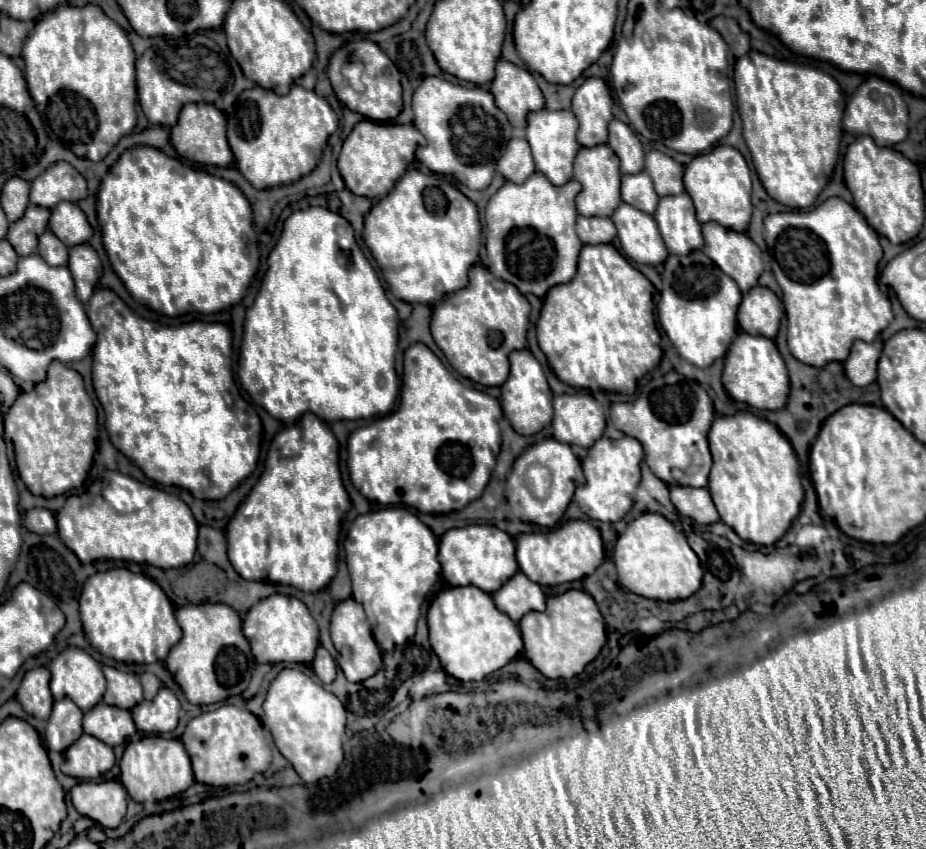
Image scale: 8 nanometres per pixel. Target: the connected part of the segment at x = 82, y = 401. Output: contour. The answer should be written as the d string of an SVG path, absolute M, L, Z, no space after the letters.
M54 360L54 364L50 364L46 380L40 382L32 392L22 392L16 398L16 402L4 416L4 434L14 442L18 474L34 496L54 498L72 488L80 488L92 466L92 458L96 452L96 436L98 436L96 408L84 390L82 376L76 370Z

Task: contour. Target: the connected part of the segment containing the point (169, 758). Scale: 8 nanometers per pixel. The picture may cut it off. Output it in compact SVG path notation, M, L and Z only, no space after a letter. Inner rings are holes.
M144 736L140 742L130 742L120 760L120 782L134 802L158 802L184 792L194 784L188 752L180 740L166 740L162 736Z

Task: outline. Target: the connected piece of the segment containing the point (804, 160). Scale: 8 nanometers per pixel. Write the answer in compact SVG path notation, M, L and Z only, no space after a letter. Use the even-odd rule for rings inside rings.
M752 50L738 58L734 67L734 86L738 93L738 110L744 126L744 140L750 148L752 164L766 192L790 208L808 208L828 184L840 150L840 120L846 100L838 82L822 70L792 63Z

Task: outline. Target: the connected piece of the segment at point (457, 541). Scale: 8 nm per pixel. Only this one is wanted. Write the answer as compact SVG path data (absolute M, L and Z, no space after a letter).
M466 526L466 528L452 528L440 538L440 552L438 560L442 564L442 576L450 586L478 586L484 592L494 594L514 572L518 572L516 562L516 542L506 532L498 530L496 526Z

